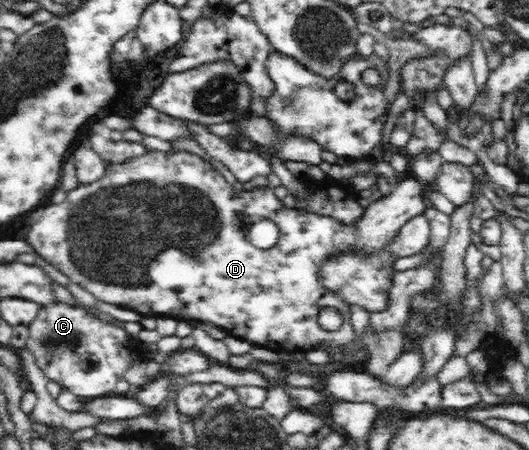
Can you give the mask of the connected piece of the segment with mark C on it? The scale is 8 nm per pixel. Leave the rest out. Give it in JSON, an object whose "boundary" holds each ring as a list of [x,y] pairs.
{"boundary":[[[56,302],[55,304],[49,304],[46,307],[41,307],[38,315],[34,318],[34,321],[29,323],[29,335],[30,337],[28,337],[27,340],[28,348],[34,352],[34,358],[36,359],[38,368],[42,371],[42,373],[44,373],[47,380],[56,381],[62,388],[67,388],[70,392],[74,393],[74,395],[79,395],[82,399],[115,395],[116,385],[123,379],[124,371],[128,368],[129,356],[131,353],[136,353],[130,351],[130,340],[132,337],[127,334],[126,330],[122,329],[122,327],[116,327],[116,324],[113,324],[112,322],[100,320],[82,307],[69,306],[68,304],[62,302]]]}

